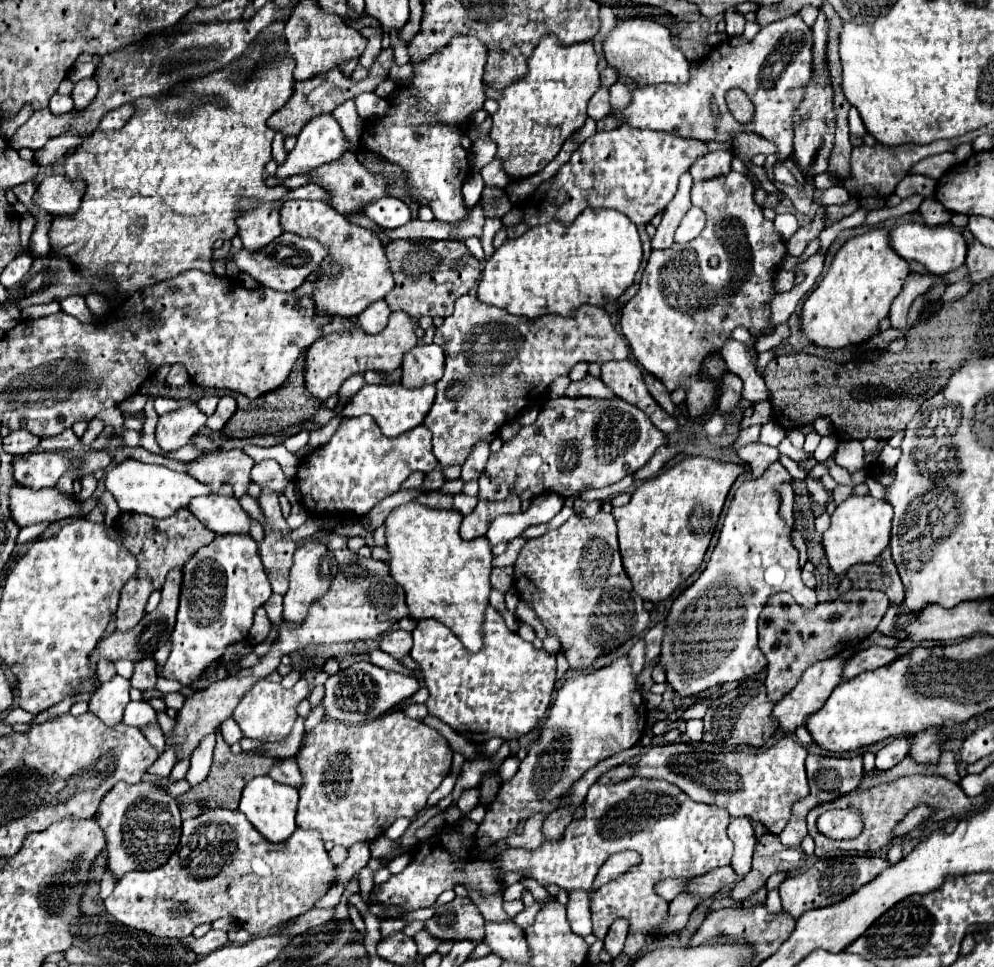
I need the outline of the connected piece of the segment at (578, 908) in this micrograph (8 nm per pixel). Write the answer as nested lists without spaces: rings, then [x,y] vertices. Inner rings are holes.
[[[572,891],[568,897],[568,921],[572,931],[578,935],[588,935],[592,933],[592,923],[590,923],[590,893],[588,891]]]

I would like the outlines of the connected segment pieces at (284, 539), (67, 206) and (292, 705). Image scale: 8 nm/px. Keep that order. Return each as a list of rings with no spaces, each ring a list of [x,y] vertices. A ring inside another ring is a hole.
[[[262,487],[258,505],[264,515],[264,539],[258,543],[258,553],[266,575],[272,583],[272,591],[284,595],[288,589],[288,571],[292,567],[292,555],[296,551],[296,541],[288,539],[290,527],[280,511],[280,493]]]
[[[50,175],[42,179],[36,191],[36,203],[40,209],[52,213],[54,217],[72,215],[80,207],[84,197],[84,181],[68,179],[66,175]]]
[[[262,679],[238,703],[238,707],[232,713],[232,719],[240,725],[244,737],[248,737],[248,739],[262,741],[262,743],[284,741],[284,739],[288,739],[288,735],[298,719],[296,707],[300,705],[302,699],[308,697],[308,693],[310,693],[310,685],[306,679],[300,679],[292,689],[284,689],[280,683],[272,683],[268,679]]]

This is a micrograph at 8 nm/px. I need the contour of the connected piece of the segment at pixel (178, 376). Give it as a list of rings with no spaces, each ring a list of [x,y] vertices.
[[[172,365],[170,373],[168,373],[168,377],[166,377],[166,385],[170,385],[170,387],[182,387],[182,385],[188,383],[188,381],[190,381],[190,375],[184,371],[184,367]]]

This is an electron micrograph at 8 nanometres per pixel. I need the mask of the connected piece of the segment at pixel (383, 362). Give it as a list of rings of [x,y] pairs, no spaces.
[[[394,311],[388,317],[388,325],[376,335],[366,333],[356,321],[350,331],[334,331],[334,333],[318,339],[306,353],[308,391],[312,391],[312,395],[318,397],[320,401],[326,401],[330,395],[338,393],[344,379],[348,379],[348,375],[354,375],[356,371],[374,369],[374,371],[390,373],[394,369],[398,369],[402,363],[402,355],[418,343],[414,331],[416,331],[416,319],[412,315],[408,315],[406,311]]]

